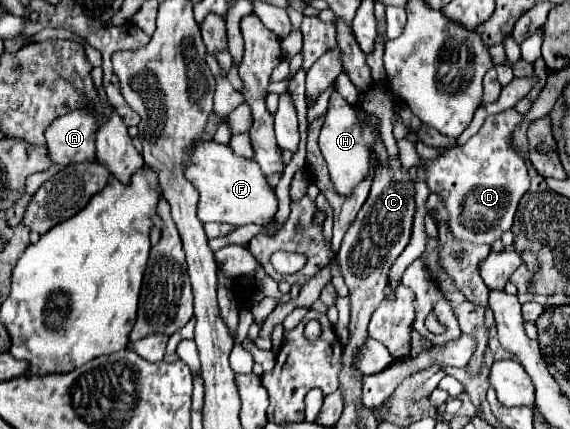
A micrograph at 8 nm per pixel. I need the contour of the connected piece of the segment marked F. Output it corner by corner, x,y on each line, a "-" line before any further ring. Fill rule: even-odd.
201,141
191,149
189,159
183,167
185,167
185,179
199,191
197,217
203,223
217,221
229,225
247,225
247,223
265,225
277,213
275,191
269,187
265,175
259,169
259,163
237,157
229,145
219,145
215,141

